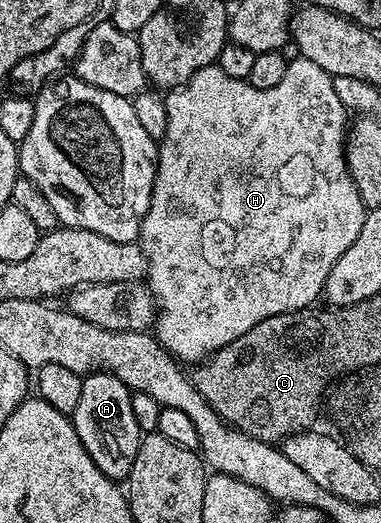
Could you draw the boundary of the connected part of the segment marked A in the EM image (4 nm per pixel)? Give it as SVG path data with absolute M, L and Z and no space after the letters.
M88 373L83 377L81 400L74 413L70 414L77 439L81 439L85 451L89 451L89 459L93 459L105 476L116 483L126 482L133 459L137 459L137 447L141 440L139 424L133 415L131 394L132 390L111 373Z

